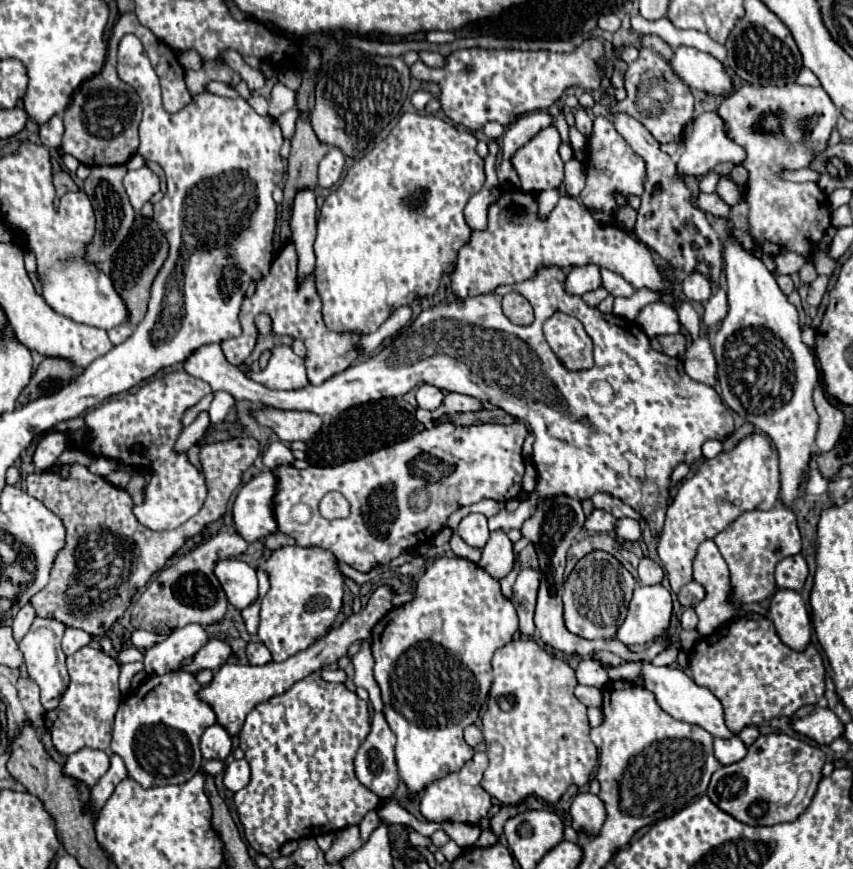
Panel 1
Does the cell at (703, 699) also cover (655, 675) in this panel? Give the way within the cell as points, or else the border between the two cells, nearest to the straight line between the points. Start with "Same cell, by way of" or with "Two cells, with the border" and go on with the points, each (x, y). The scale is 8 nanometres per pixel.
Same cell, by way of (679, 689)

